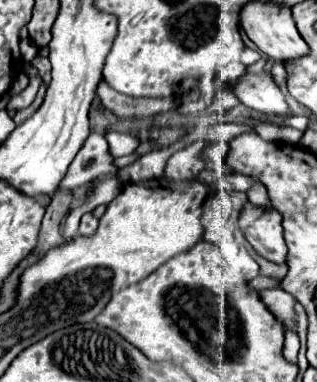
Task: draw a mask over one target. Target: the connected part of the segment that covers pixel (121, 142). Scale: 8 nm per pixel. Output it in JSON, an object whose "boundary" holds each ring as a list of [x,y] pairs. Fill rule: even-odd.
{"boundary":[[[106,132],[104,134],[106,142],[108,142],[108,150],[114,158],[118,156],[126,156],[126,154],[132,154],[136,148],[138,148],[138,140],[130,134],[122,134],[122,132]]]}

